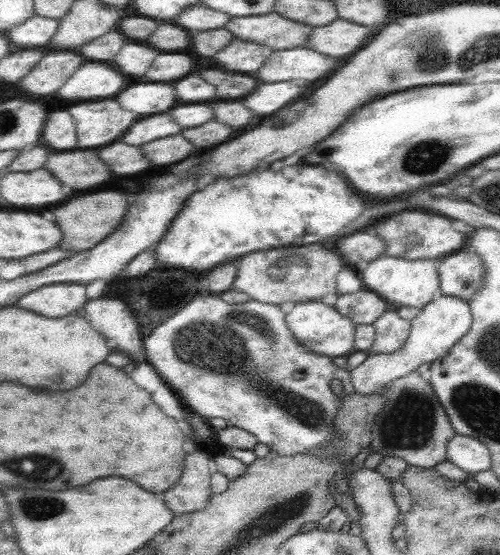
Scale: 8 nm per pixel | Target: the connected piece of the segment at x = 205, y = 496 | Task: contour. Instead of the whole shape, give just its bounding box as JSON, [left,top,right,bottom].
[161,451,213,515]

